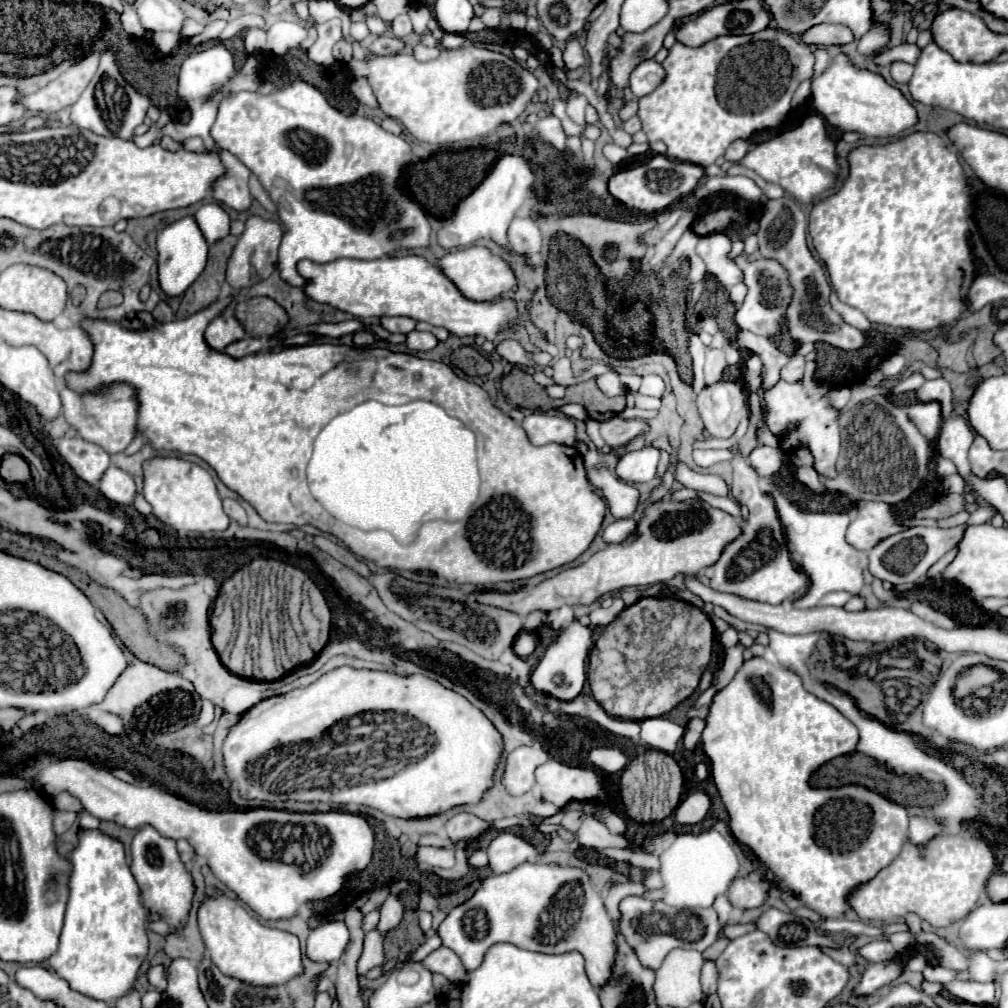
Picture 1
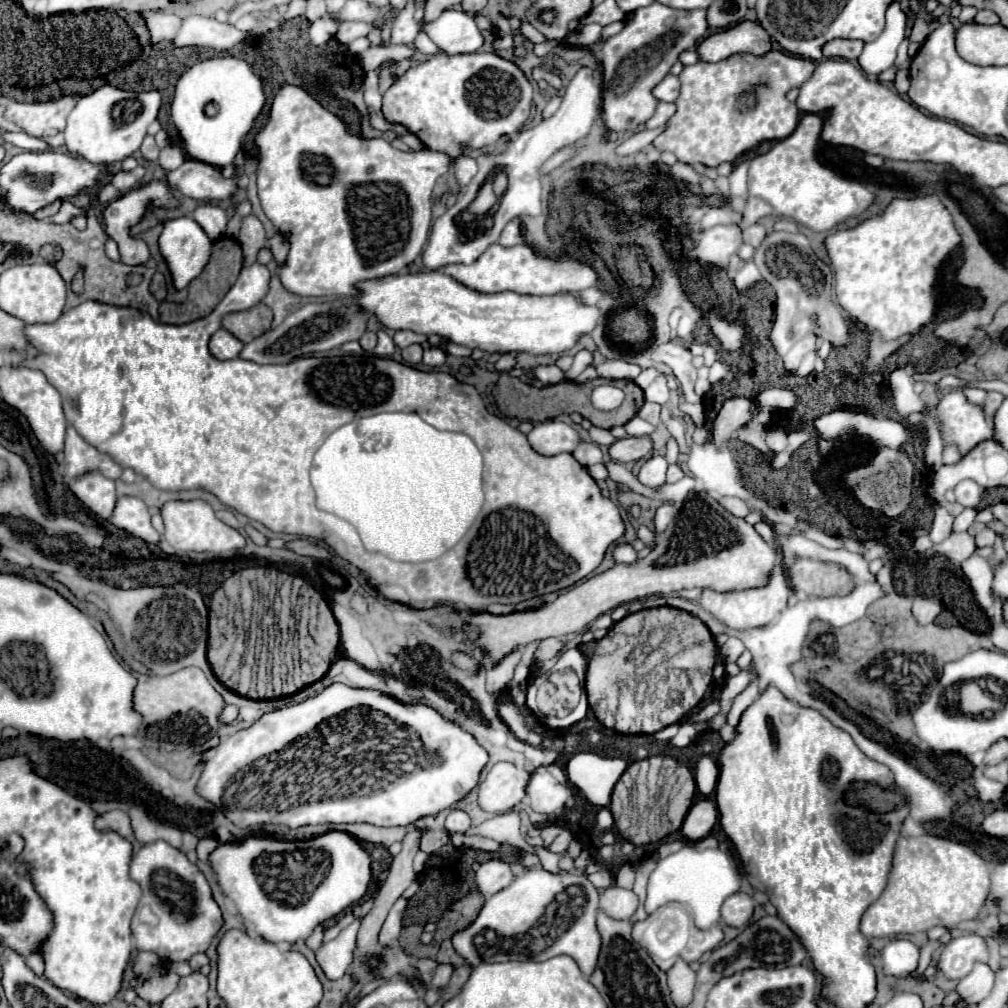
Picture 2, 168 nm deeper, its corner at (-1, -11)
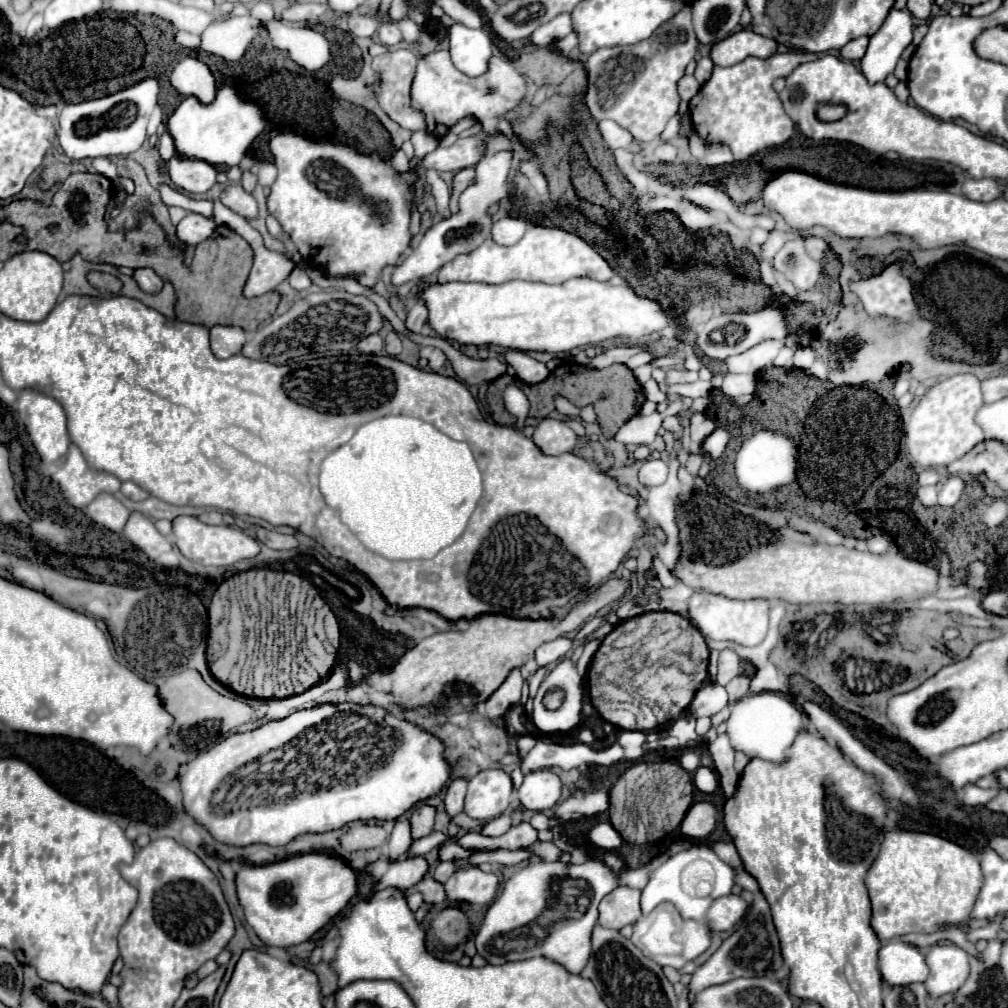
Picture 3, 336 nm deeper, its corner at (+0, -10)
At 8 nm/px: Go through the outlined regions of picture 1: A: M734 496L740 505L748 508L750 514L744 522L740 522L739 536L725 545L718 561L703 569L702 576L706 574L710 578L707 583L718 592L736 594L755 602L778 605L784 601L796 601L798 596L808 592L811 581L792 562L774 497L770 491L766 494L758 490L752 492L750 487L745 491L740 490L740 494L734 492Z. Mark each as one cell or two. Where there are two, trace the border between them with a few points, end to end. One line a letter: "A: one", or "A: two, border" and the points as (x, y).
A: one

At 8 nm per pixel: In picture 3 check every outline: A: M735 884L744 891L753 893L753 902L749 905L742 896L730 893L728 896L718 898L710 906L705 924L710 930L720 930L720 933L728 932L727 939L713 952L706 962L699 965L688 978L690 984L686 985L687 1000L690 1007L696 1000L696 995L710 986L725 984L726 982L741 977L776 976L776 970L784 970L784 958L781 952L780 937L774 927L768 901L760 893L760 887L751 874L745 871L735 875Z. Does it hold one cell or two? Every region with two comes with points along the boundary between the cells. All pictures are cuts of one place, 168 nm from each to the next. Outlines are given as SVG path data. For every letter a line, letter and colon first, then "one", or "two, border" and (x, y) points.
A: two, border (750, 905), (741, 919), (731, 932)

